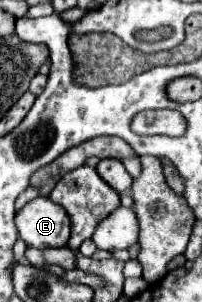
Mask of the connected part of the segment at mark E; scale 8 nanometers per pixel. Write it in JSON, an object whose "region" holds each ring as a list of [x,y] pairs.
{"region":[[[36,197],[16,213],[16,227],[28,247],[66,247],[70,219],[66,211],[48,197]]]}

